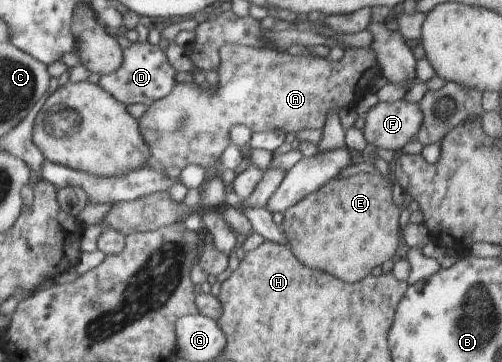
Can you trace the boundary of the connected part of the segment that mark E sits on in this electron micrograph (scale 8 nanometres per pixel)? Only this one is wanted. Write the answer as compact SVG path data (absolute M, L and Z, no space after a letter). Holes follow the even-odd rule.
M366 172L334 179L316 192L312 192L284 215L281 227L291 252L306 266L320 268L344 282L358 282L371 275L376 266L396 259L400 242L402 207L392 198L393 185L387 176ZM362 252L366 260L362 264Z

